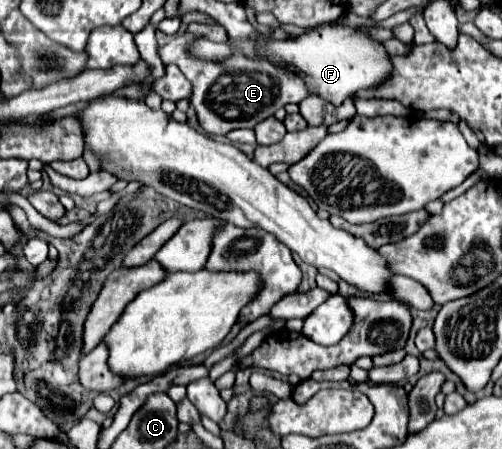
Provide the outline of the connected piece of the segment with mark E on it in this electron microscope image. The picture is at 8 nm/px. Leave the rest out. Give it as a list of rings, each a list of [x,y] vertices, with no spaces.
[[[192,23],[188,27],[186,35],[176,37],[168,45],[160,47],[158,53],[162,55],[162,61],[166,65],[168,63],[178,65],[180,71],[186,75],[186,79],[192,83],[190,103],[194,105],[194,109],[198,113],[200,127],[208,135],[226,135],[228,131],[242,129],[242,127],[254,129],[254,125],[272,117],[284,105],[300,103],[308,95],[304,83],[298,77],[282,73],[266,61],[252,61],[252,59],[246,59],[242,55],[234,55],[234,57],[226,59],[224,63],[210,63],[210,61],[192,59],[186,49],[200,35],[204,35],[212,41],[226,41],[224,27],[220,27],[220,25],[210,27],[210,25]]]

